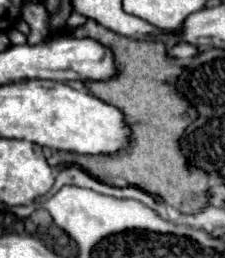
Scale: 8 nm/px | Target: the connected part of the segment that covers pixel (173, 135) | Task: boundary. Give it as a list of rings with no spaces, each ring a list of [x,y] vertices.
[[[88,20],[84,26],[72,30],[72,34],[78,38],[90,36],[114,52],[118,76],[104,82],[88,82],[88,88],[96,98],[114,104],[126,114],[126,122],[132,128],[132,144],[128,150],[122,150],[114,156],[82,156],[56,152],[56,162],[76,164],[98,180],[122,178],[126,184],[138,186],[148,194],[162,198],[166,204],[184,214],[202,212],[208,206],[208,174],[200,168],[192,168],[190,172],[186,156],[180,148],[182,132],[198,118],[198,112],[194,110],[194,106],[190,106],[190,102],[186,102],[186,98],[182,98],[182,94],[178,94],[178,90],[170,82],[164,82],[166,78],[178,80],[178,74],[182,72],[180,66],[172,66],[174,60],[168,56],[168,46],[160,40],[140,40],[114,34],[94,20]]]

